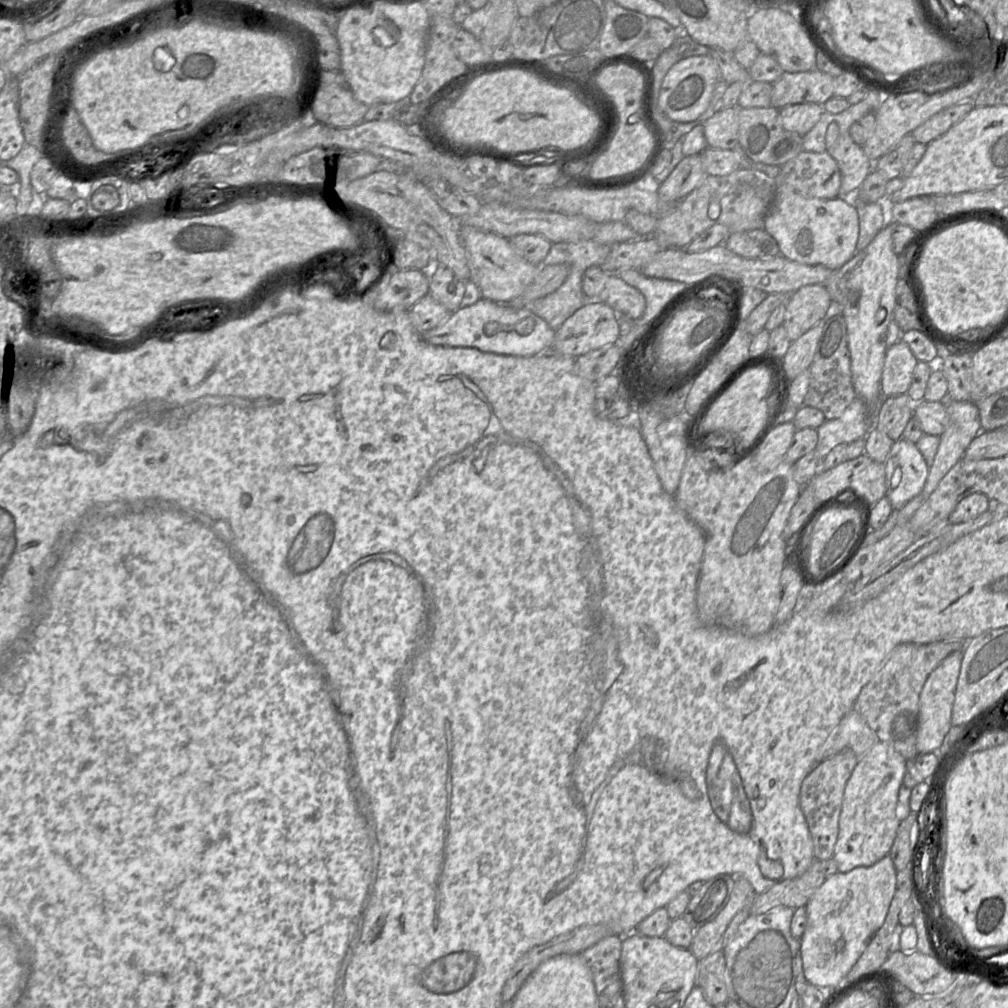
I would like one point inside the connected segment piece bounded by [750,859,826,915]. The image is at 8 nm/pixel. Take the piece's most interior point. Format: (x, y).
(795, 892)

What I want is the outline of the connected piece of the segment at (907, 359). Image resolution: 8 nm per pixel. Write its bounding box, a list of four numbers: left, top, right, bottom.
[881,341,917,398]

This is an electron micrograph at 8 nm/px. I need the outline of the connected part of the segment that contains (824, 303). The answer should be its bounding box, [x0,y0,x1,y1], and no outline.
[783,284,831,342]

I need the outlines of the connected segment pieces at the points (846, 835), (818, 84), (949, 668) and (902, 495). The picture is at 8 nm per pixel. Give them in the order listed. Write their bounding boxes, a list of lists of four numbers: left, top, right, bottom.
[[832,741,908,872],[771,69,834,109],[916,651,963,754],[884,438,929,510]]

